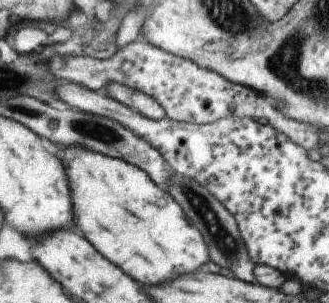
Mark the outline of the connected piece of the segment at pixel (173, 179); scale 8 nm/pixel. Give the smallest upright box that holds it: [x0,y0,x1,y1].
[167,174,256,284]

